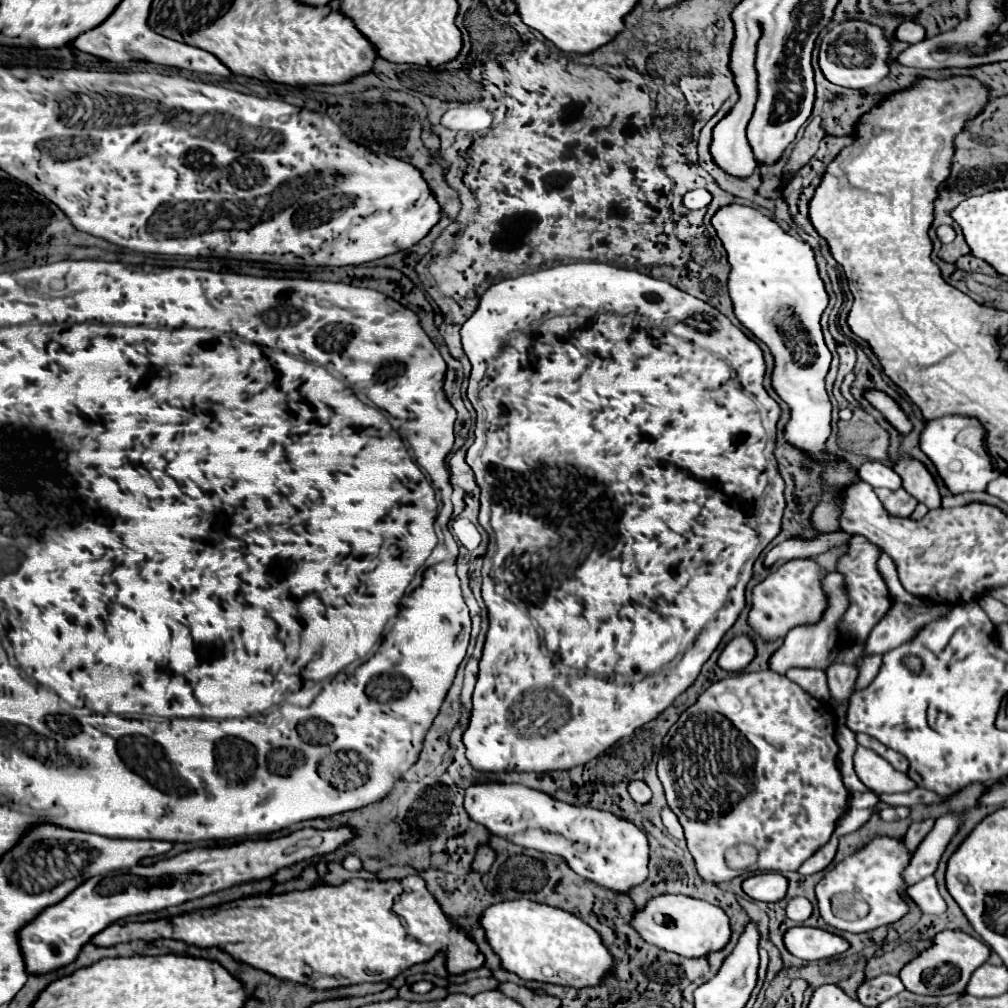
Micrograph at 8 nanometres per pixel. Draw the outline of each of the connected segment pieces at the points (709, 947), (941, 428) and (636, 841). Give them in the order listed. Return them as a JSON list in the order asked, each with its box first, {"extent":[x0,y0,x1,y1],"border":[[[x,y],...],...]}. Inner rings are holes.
[{"extent":[632,893,730,957],"border":[[[672,893],[652,897],[648,905],[636,909],[632,915],[632,927],[646,943],[652,943],[664,951],[672,951],[684,957],[704,957],[710,951],[722,949],[730,939],[730,923],[720,907],[700,899]],[[664,919],[670,919],[672,923],[666,923]]]},{"extent":[920,415,1000,495],"border":[[[946,415],[926,421],[920,431],[920,449],[934,463],[940,479],[952,495],[966,491],[984,493],[988,483],[1000,475],[1000,471],[992,463],[992,457],[988,455],[984,427],[980,427],[978,419],[966,415]]]},{"extent":[464,783,648,893],"border":[[[506,783],[470,785],[466,791],[466,797],[464,797],[464,809],[476,823],[484,825],[490,833],[504,837],[520,847],[560,855],[568,861],[568,865],[570,865],[570,869],[574,869],[574,873],[578,873],[584,879],[590,879],[602,887],[628,893],[630,887],[642,883],[648,877],[648,837],[644,835],[644,831],[640,831],[628,819],[622,819],[610,811],[594,809],[588,805],[584,805],[584,807],[568,805],[564,801],[558,801],[558,799],[546,795],[544,791],[536,791],[526,785],[506,785]]]}]

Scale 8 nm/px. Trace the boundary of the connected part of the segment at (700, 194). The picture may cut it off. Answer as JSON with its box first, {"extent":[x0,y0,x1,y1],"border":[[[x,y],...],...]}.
{"extent":[682,188,712,210],"border":[[[699,188],[688,191],[682,201],[684,201],[684,205],[686,205],[689,210],[698,210],[710,204],[712,195],[706,189]]]}

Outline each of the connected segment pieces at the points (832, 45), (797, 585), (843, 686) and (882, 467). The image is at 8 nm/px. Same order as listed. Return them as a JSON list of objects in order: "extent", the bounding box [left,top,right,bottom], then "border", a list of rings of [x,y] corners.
[{"extent":[820,19,892,89],"border":[[[848,19],[832,27],[820,43],[820,69],[824,77],[840,87],[866,89],[890,75],[892,45],[882,27],[860,19]]]},{"extent":[748,559,826,641],"border":[[[792,559],[782,565],[776,573],[768,575],[752,591],[752,609],[748,615],[750,627],[766,641],[784,637],[792,627],[820,621],[826,609],[826,597],[820,589],[824,573],[820,565],[812,559]]]},{"extent":[828,663,856,701],"border":[[[832,663],[828,669],[828,683],[830,683],[830,697],[832,701],[850,699],[852,687],[856,681],[856,667],[844,663]]]},{"extent":[858,461,902,489],"border":[[[866,461],[858,469],[858,477],[862,481],[870,483],[872,487],[888,487],[888,489],[902,487],[902,479],[894,473],[894,469],[888,467],[886,463],[880,463],[880,461]]]}]

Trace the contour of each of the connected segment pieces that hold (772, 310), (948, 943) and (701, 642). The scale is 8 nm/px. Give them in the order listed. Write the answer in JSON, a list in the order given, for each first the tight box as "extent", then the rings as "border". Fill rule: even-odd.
[{"extent":[712,205,858,533],"border":[[[728,205],[718,209],[712,217],[712,225],[728,253],[728,293],[734,303],[734,313],[738,321],[766,343],[774,355],[776,367],[772,373],[772,387],[792,411],[784,431],[786,439],[794,447],[810,451],[826,461],[826,497],[814,509],[812,523],[822,533],[838,531],[842,491],[836,491],[836,487],[852,485],[858,477],[856,473],[850,473],[848,465],[838,463],[832,455],[822,455],[824,441],[830,435],[832,403],[824,379],[830,369],[832,353],[828,351],[820,329],[822,313],[828,307],[828,293],[818,273],[814,249],[800,237],[786,233],[774,219],[746,205]],[[832,491],[834,497],[828,497]]]},{"extent":[900,931,990,997],"border":[[[942,931],[934,937],[934,943],[930,949],[922,951],[914,961],[910,961],[900,971],[900,979],[908,991],[918,995],[940,997],[940,995],[964,993],[974,969],[984,965],[988,959],[990,959],[990,949],[984,947],[980,939],[962,931]]]},{"extent":[460,261,786,773],"border":[[[578,261],[578,263],[558,265],[550,269],[540,269],[520,277],[502,279],[492,287],[488,287],[488,291],[480,297],[480,305],[474,311],[474,315],[462,325],[460,337],[462,337],[462,349],[472,363],[468,399],[476,409],[476,431],[474,431],[476,439],[468,449],[466,461],[472,467],[480,489],[484,491],[480,493],[478,521],[490,535],[488,561],[494,561],[494,565],[486,563],[482,567],[482,599],[486,599],[490,627],[484,643],[484,655],[480,661],[476,689],[472,695],[474,707],[470,715],[470,725],[464,731],[462,743],[466,747],[468,761],[476,771],[494,771],[494,773],[498,771],[546,773],[558,769],[566,771],[578,765],[586,765],[590,759],[610,749],[616,741],[632,735],[634,729],[656,719],[666,707],[674,703],[678,695],[682,695],[696,681],[696,677],[702,671],[702,665],[710,659],[710,655],[716,651],[724,635],[732,629],[734,621],[738,619],[746,604],[746,585],[752,577],[753,565],[781,530],[786,503],[784,503],[784,481],[778,473],[774,450],[776,425],[782,411],[780,405],[768,395],[768,391],[762,385],[766,363],[764,363],[762,349],[750,337],[746,337],[738,327],[734,327],[730,319],[722,315],[716,307],[698,301],[696,297],[676,289],[668,281],[652,279],[650,275],[640,273],[636,269],[622,269],[622,267],[596,263],[596,261]],[[664,375],[668,375],[668,391],[660,391],[660,387],[664,387]],[[556,479],[564,483],[562,487],[566,491],[572,491],[574,495],[578,491],[576,499],[570,505],[566,503],[566,497],[554,499],[550,503],[548,489],[560,487]],[[588,489],[598,489],[598,497],[590,499],[584,507],[580,507],[582,505],[580,497],[594,495],[594,491],[588,493]],[[514,627],[518,635],[516,645],[520,645],[520,649],[516,649],[514,645],[514,637],[516,637]],[[688,655],[690,655],[690,663],[676,663],[676,665],[672,663]],[[566,669],[570,669],[572,673],[576,671],[584,677],[566,677]]]}]

